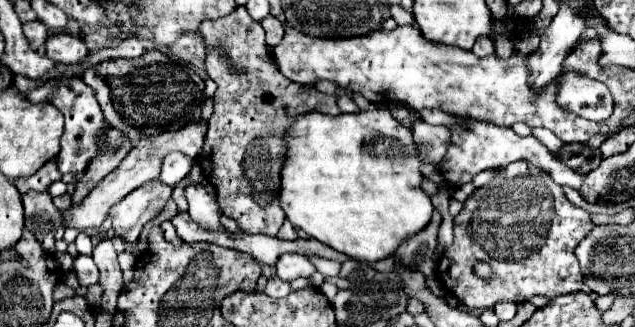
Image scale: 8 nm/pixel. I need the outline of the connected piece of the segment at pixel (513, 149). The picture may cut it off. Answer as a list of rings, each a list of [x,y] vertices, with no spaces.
[[[471,120],[469,130],[461,124],[453,124],[449,130],[451,130],[451,146],[447,148],[447,154],[445,154],[443,162],[439,164],[439,172],[451,188],[459,188],[459,186],[471,182],[473,176],[483,170],[503,168],[517,160],[525,160],[537,168],[543,168],[561,186],[567,184],[567,186],[579,190],[585,180],[585,176],[577,176],[577,172],[573,172],[571,168],[565,168],[565,164],[561,164],[561,160],[555,160],[555,156],[535,136],[521,138],[511,128],[503,128],[503,126],[495,126],[491,122],[479,122],[479,120]]]

